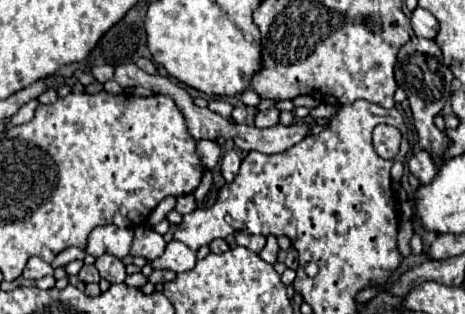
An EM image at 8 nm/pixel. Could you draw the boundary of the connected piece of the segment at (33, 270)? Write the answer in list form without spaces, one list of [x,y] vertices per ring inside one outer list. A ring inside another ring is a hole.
[[[30,257],[30,261],[26,263],[26,267],[22,271],[22,277],[36,281],[36,279],[42,279],[42,277],[52,275],[52,273],[54,273],[54,269],[46,261],[42,261],[40,257]]]

